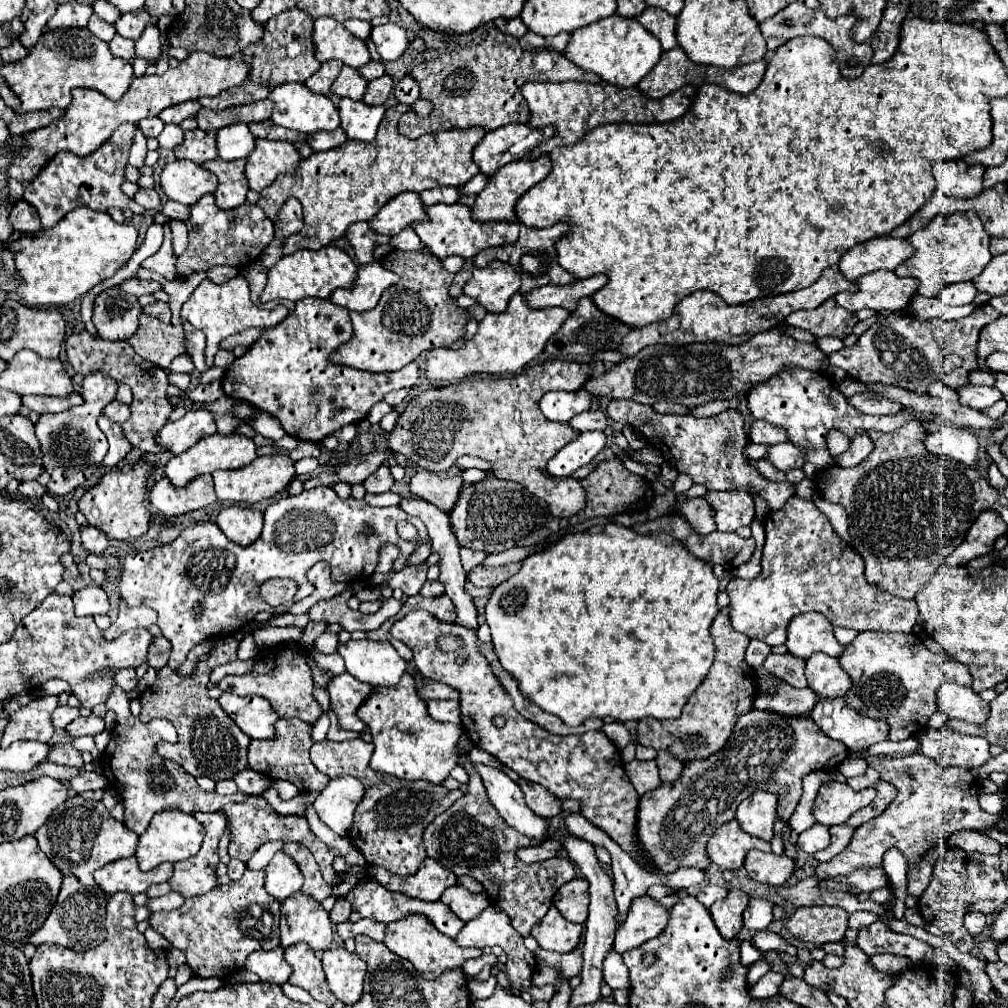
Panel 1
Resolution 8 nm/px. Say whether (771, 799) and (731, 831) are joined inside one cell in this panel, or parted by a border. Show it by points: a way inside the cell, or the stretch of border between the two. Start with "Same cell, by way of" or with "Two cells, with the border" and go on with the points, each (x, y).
Two cells, with the border (735, 819), (747, 834), (751, 834), (751, 836), (761, 838), (762, 841), (767, 841), (771, 843)

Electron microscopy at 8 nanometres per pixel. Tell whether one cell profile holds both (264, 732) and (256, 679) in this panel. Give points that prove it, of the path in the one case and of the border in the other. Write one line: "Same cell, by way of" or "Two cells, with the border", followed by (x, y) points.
Two cells, with the border (224, 693), (230, 692), (242, 697), (262, 696), (269, 701), (278, 719)

